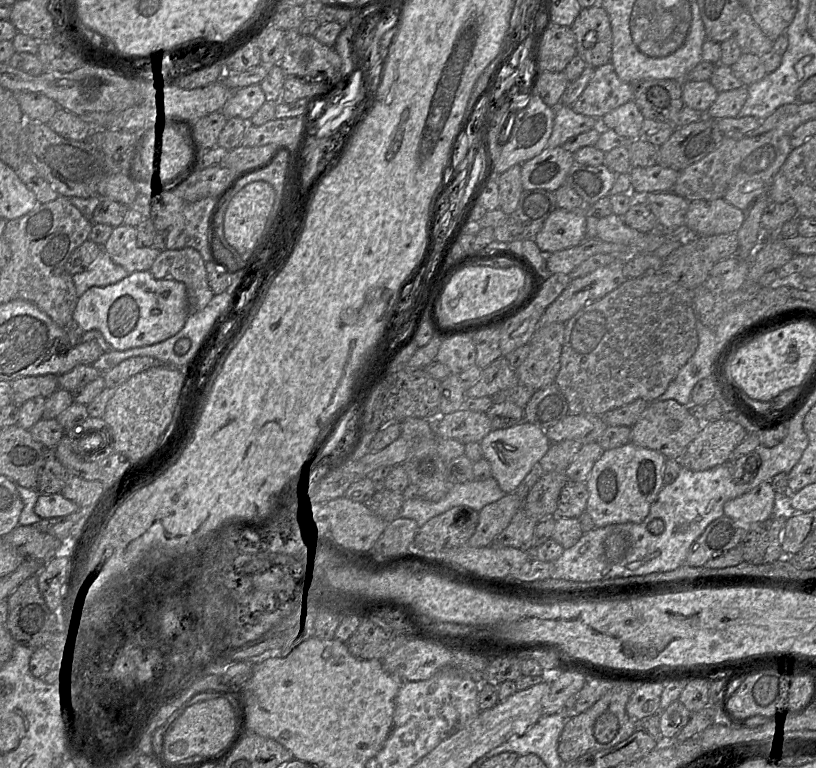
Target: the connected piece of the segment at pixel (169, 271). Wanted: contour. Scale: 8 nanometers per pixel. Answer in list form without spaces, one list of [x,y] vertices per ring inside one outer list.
[[[193,248],[164,249],[150,272],[156,279],[175,280],[185,285],[187,317],[203,310],[214,296],[207,282],[205,261]]]

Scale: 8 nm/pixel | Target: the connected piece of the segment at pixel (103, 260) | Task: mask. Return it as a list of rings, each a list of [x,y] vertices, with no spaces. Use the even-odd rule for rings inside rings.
[[[102,247],[94,261],[83,272],[72,275],[72,278],[77,296],[80,297],[91,287],[115,284],[128,274],[122,266],[112,261]]]

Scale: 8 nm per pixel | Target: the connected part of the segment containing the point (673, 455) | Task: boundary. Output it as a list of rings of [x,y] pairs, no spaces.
[[[673,399],[651,402],[639,420],[631,427],[632,443],[662,453],[667,459],[680,459],[696,438],[703,422],[692,416],[687,407]]]

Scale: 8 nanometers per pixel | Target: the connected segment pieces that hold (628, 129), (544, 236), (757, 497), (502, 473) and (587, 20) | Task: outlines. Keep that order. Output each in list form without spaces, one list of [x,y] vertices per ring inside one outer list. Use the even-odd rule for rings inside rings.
[[[632,100],[603,116],[599,120],[599,126],[629,140],[636,140],[640,137],[643,121],[642,113]]]
[[[587,207],[572,210],[557,208],[534,238],[547,254],[575,247],[586,239]]]
[[[762,482],[751,491],[724,504],[724,515],[746,526],[764,523],[775,512],[776,492],[771,482]]]
[[[526,423],[499,430],[492,430],[481,442],[483,458],[490,464],[492,477],[497,481],[505,494],[516,491],[518,486],[533,468],[537,468],[540,460],[547,453],[551,442],[545,430]]]
[[[599,3],[582,8],[570,28],[576,41],[576,53],[587,66],[597,68],[610,62],[611,25],[606,10]]]

